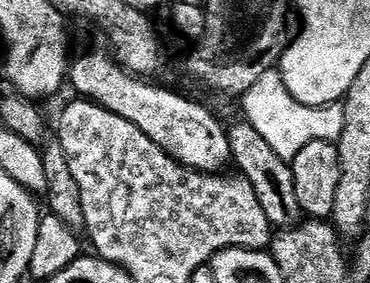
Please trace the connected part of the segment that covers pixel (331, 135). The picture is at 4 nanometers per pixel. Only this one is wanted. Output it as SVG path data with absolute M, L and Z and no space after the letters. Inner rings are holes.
M261 70L248 91L244 92L242 102L244 102L243 118L250 125L254 125L254 129L258 129L258 133L270 144L270 149L274 149L278 157L291 161L298 157L302 149L306 149L306 145L310 145L310 141L336 143L342 133L343 106L340 103L331 103L325 107L302 105L294 101L294 97L290 97L279 70L268 70Z

